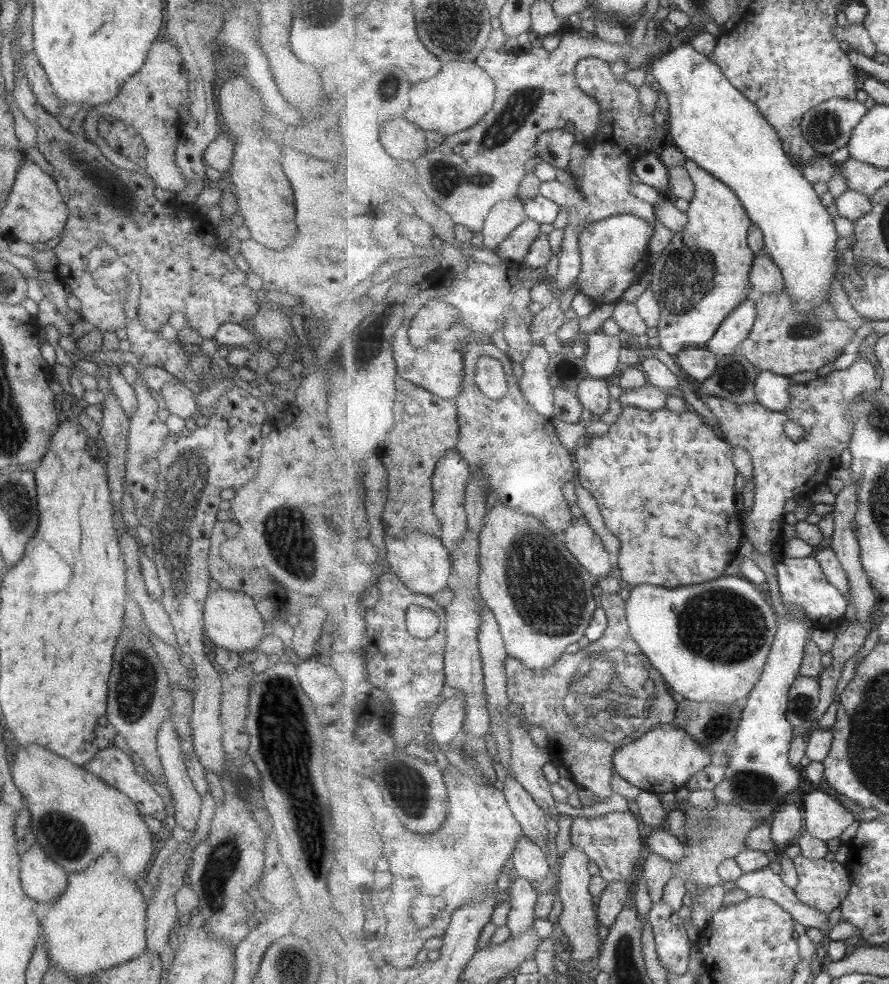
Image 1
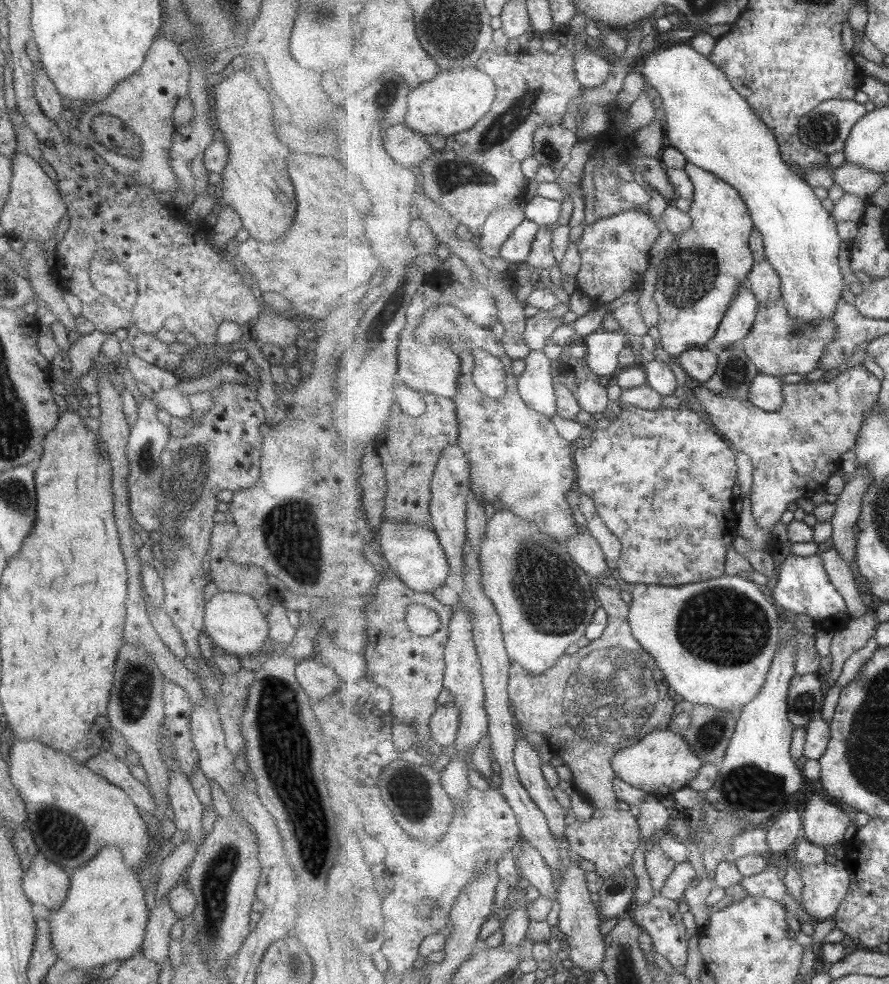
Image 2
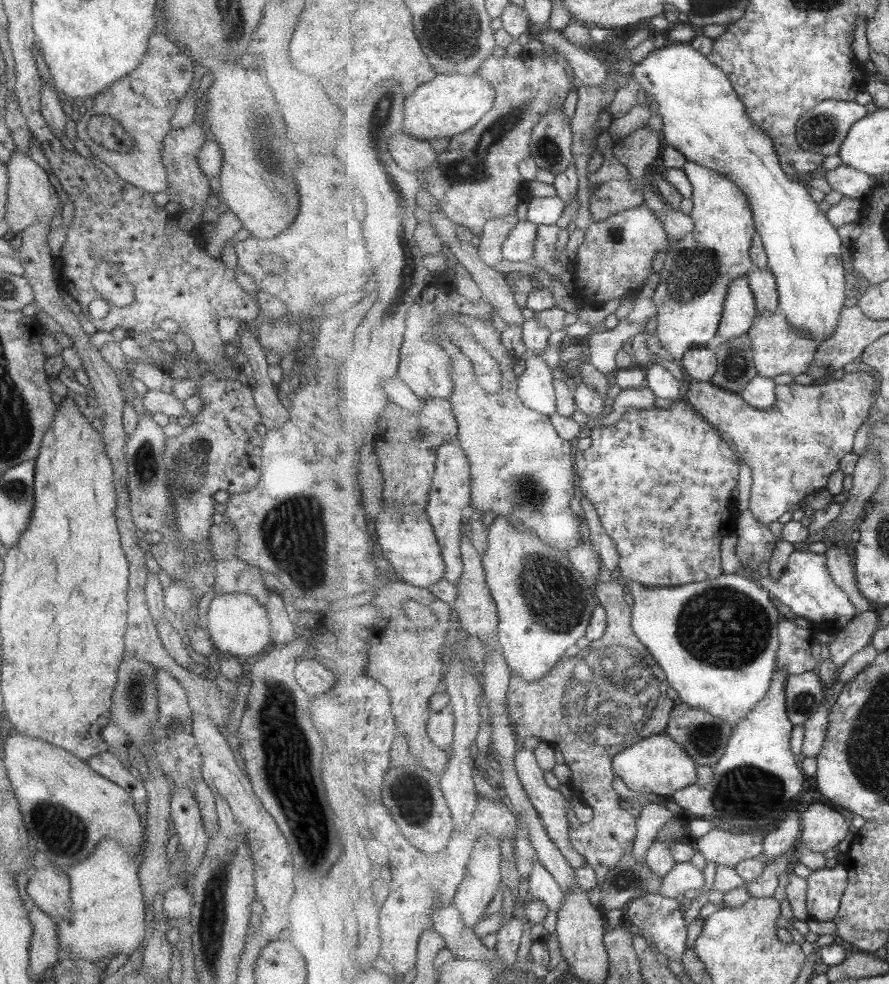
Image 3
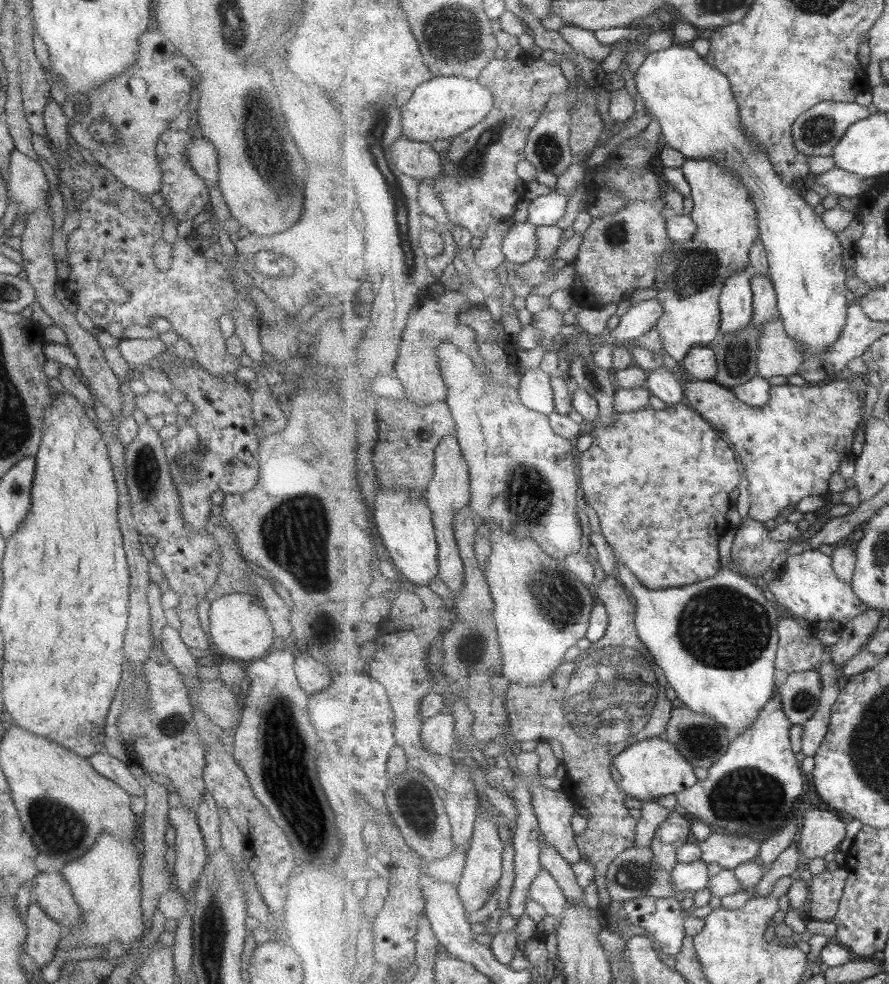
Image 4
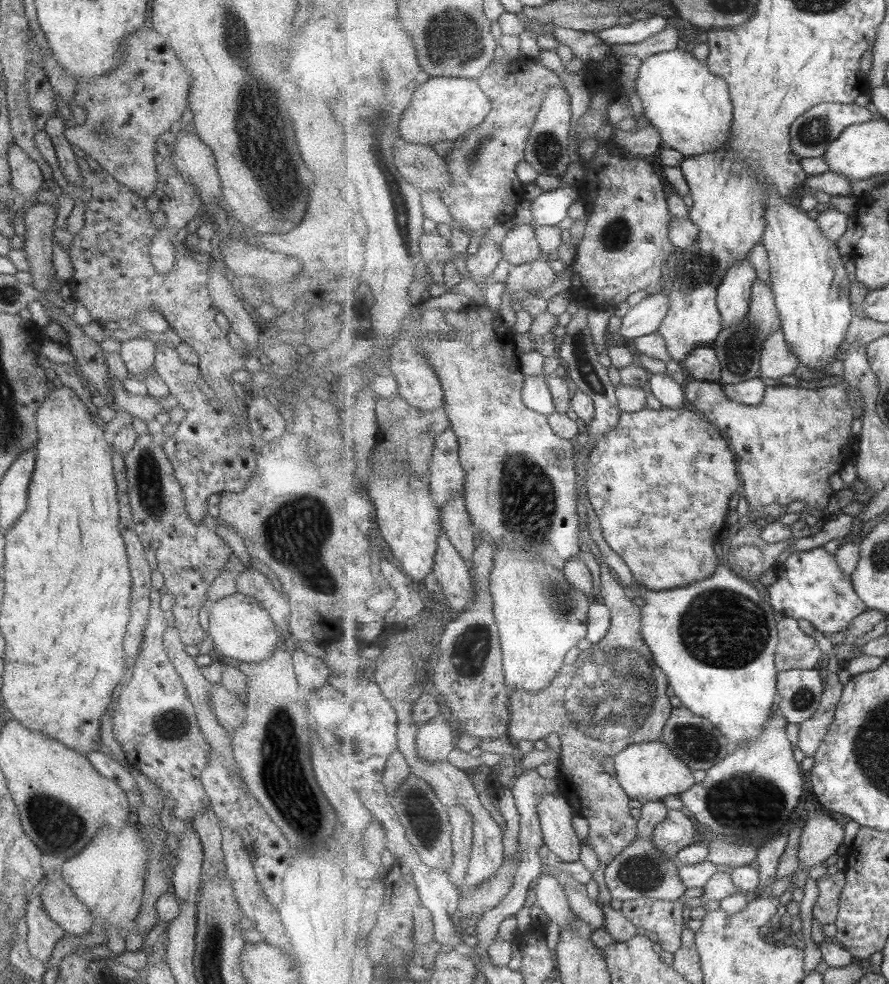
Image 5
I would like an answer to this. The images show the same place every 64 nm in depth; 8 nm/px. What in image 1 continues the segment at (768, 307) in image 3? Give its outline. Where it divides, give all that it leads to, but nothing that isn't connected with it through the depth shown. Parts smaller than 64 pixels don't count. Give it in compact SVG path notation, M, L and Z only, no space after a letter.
M766 250L755 259L750 283L758 294L774 294L781 292L786 286L781 269L772 261Z

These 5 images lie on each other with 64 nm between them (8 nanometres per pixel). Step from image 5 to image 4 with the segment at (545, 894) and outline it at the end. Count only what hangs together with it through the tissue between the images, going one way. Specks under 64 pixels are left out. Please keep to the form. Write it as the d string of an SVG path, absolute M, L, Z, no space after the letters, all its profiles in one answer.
M541 871L529 889L528 900L533 900L546 910L546 915L553 917L556 925L565 919L568 901L559 887L558 881L548 872Z

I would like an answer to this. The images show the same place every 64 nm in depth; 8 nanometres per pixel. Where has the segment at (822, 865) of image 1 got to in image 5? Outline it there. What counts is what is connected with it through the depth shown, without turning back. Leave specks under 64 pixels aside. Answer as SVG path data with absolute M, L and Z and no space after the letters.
M846 872L827 875L816 882L819 890L818 900L814 905L813 914L821 924L836 924L842 893L846 886Z

